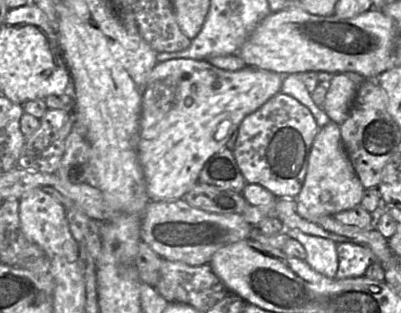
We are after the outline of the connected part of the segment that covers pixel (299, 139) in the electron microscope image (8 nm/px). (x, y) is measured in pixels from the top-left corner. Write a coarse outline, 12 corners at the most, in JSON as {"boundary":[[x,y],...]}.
{"boundary":[[282,92],[241,122],[248,184],[296,199],[319,126]]}

